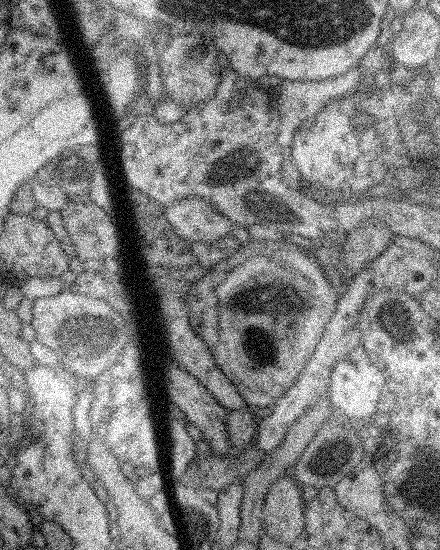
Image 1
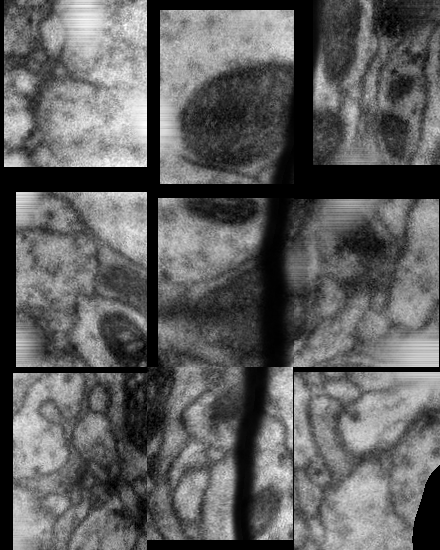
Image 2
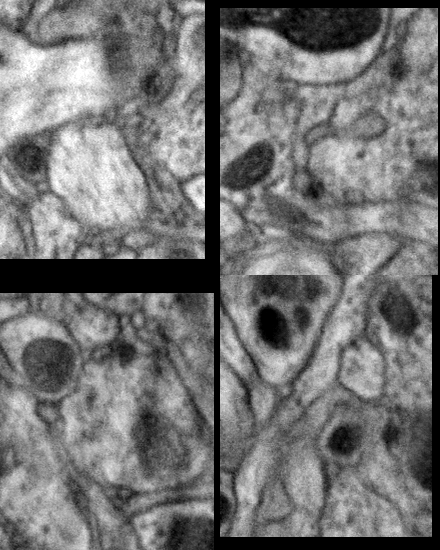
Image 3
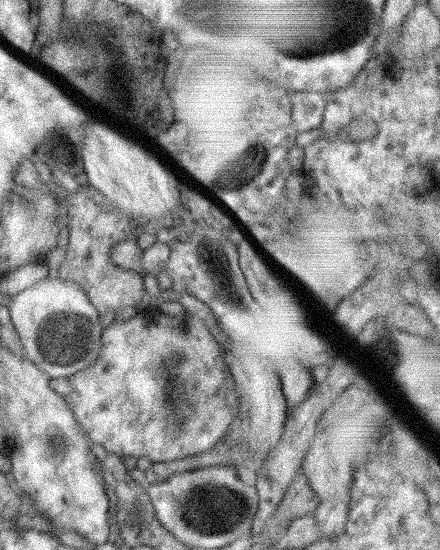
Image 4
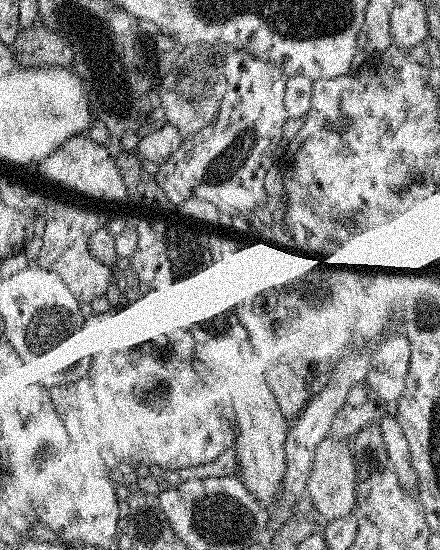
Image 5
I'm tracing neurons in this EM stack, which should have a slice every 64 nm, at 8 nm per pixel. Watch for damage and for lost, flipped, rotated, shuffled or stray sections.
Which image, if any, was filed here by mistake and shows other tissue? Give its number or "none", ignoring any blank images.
2

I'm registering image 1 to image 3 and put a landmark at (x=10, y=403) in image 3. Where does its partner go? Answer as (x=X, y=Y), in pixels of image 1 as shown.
(x=36, y=380)

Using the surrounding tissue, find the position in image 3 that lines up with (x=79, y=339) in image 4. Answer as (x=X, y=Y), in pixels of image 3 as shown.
(x=63, y=366)

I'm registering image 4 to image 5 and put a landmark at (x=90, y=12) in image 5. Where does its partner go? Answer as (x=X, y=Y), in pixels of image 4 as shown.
(x=104, y=21)

